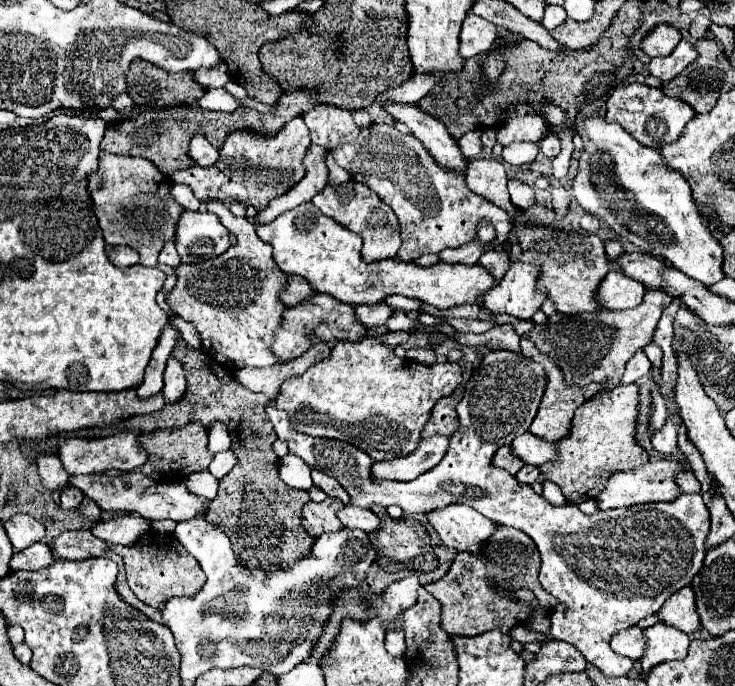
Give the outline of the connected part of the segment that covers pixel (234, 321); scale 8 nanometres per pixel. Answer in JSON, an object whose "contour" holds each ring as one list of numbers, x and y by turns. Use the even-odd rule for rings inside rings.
{"contour":[[206,200,206,210,220,218,220,222,238,238,238,244,216,260,180,264,176,268,178,282,166,296,166,302,172,312,196,326,204,352,224,368,238,370,246,366,262,368,278,364,282,360,270,352,270,344,278,330,278,320,282,320,282,312,288,308,280,300,280,292,286,288,286,276,274,264,272,248,258,238,254,224,234,216,226,204,216,200]]}

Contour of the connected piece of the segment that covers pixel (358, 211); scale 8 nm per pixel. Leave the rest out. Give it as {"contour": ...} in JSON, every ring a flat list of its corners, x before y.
{"contour":[[354,182,342,184,340,188,326,186,318,196,312,198,312,204,320,208,326,216,334,218,348,230,356,232,362,236,364,246,362,246,362,258,366,262,376,262,384,258,396,258,396,252,400,248,400,224,394,212,384,204,370,188,366,186,356,186]]}

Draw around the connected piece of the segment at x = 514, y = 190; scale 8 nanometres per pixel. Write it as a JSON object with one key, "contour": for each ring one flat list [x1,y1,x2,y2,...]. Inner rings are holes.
{"contour":[[508,180,508,190,510,190,510,200,516,208,520,210,528,210,530,206,534,206,536,202,536,194,534,194,534,188,524,184,522,180]]}

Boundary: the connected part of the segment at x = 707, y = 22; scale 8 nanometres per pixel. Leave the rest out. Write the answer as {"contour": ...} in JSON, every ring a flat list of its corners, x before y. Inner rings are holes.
{"contour":[[697,16,689,26,689,34,691,38,699,40,706,36,711,25,711,20,704,16],[703,34,703,36,701,35]]}

